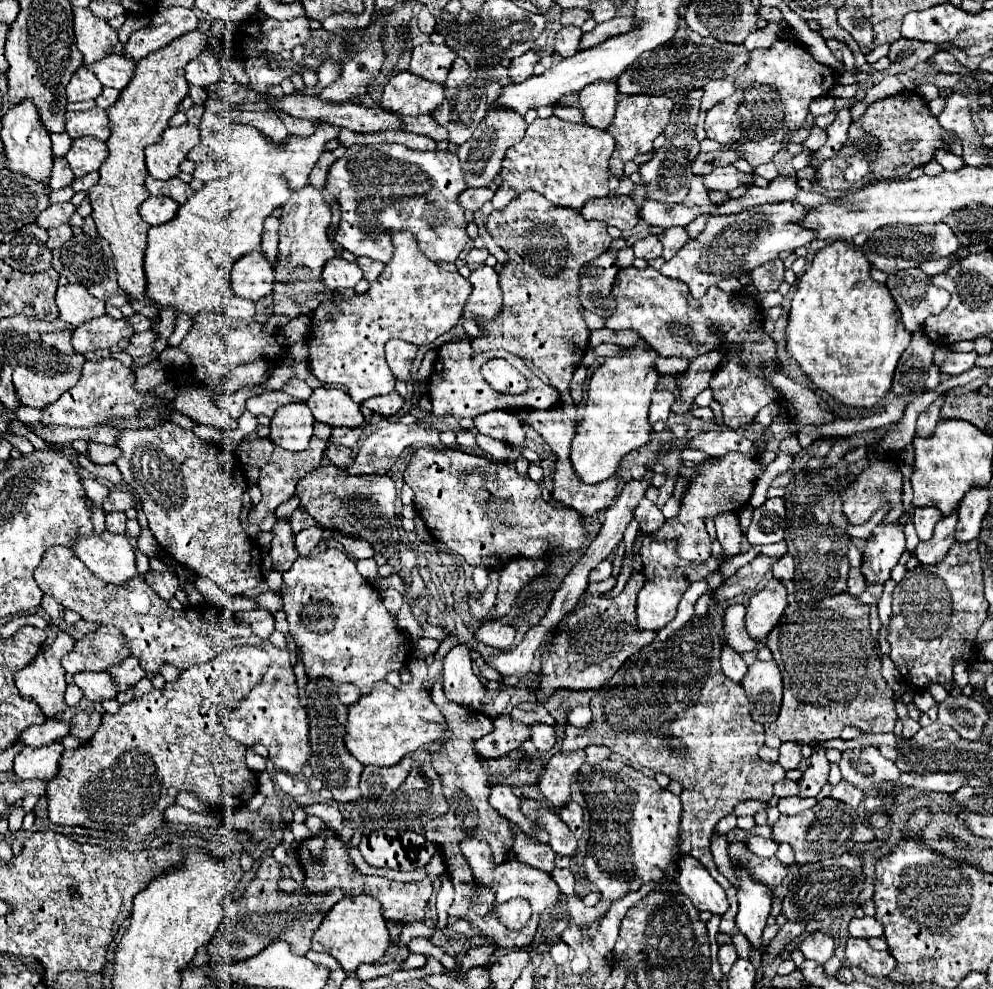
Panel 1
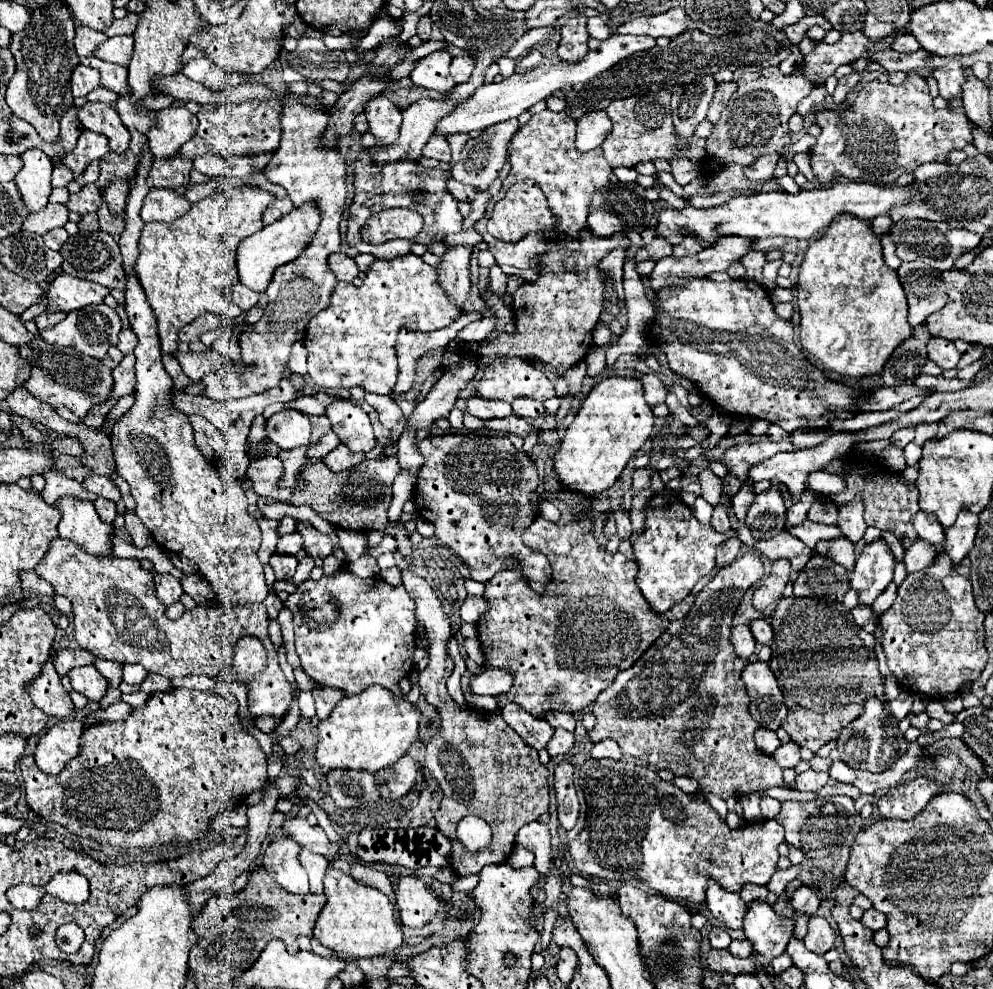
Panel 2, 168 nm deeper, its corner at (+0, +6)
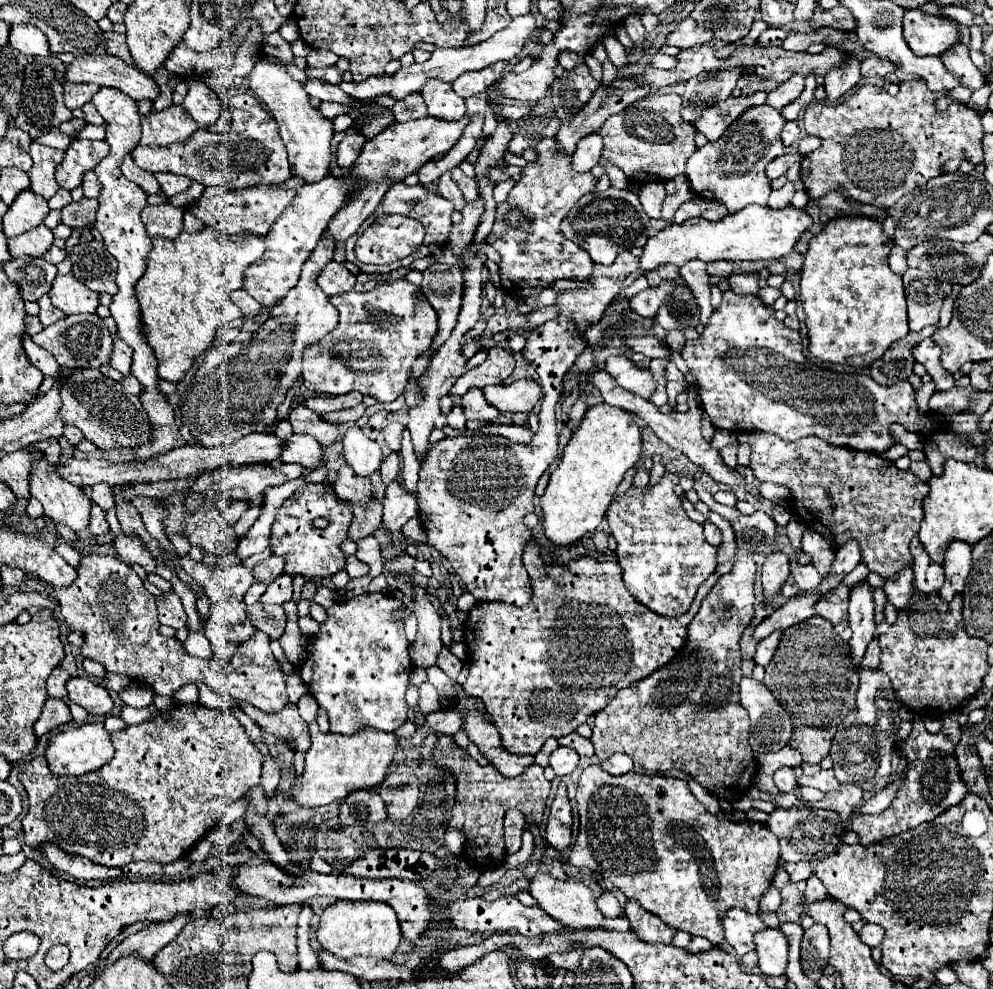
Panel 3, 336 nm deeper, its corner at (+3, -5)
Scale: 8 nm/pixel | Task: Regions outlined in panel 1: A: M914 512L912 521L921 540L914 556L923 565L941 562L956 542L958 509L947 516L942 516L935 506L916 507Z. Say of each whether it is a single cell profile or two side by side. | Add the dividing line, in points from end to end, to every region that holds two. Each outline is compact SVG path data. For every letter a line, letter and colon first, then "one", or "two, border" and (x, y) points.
A: two, border (942, 516), (936, 522), (931, 536), (921, 541)

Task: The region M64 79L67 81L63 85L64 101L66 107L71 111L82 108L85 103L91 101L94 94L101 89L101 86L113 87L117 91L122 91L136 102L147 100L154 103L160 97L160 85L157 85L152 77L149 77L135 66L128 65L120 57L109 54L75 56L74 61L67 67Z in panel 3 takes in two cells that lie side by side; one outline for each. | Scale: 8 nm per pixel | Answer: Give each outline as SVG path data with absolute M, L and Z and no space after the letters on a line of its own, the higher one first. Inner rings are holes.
M109 54L75 56L74 61L67 67L64 79L67 82L92 82L101 86L113 87L117 91L122 91L122 93L129 95L129 97L132 97L136 102L147 100L148 102L152 101L154 103L156 99L160 97L160 85L157 85L152 77L149 77L135 66L132 67L132 65L128 65L128 63L120 59L120 57Z
M66 82L63 85L64 101L66 107L74 109L82 108L85 103L91 101L94 94L101 89L101 85L96 83L74 83Z

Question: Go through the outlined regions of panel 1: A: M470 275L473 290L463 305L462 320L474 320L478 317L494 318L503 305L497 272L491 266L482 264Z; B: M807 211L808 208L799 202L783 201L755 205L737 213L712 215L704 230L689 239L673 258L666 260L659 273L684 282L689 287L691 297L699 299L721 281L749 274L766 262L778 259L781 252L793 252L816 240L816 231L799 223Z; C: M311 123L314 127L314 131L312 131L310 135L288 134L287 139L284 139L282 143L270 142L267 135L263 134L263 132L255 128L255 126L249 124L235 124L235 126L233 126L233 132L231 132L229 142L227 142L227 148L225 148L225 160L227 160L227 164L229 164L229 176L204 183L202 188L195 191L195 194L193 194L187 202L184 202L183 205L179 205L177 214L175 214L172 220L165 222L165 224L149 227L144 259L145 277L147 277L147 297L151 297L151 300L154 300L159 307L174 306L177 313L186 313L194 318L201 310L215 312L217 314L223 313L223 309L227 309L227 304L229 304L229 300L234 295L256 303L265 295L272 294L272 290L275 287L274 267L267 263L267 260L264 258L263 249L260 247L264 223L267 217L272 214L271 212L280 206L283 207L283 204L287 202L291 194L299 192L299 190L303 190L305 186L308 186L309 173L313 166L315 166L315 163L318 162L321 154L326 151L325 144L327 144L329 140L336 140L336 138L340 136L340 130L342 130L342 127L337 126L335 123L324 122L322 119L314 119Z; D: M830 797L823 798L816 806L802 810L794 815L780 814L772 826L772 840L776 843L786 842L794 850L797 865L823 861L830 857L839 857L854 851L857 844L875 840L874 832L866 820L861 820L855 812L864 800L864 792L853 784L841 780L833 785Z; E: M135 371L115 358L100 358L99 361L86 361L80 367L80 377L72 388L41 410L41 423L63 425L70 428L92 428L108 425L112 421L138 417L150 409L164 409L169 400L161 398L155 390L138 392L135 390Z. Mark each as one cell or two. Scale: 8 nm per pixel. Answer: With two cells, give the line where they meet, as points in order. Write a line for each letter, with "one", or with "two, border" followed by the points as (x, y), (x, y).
A: one
B: one
C: two, border (259, 248), (245, 253), (232, 266), (229, 273), (229, 282), (231, 291), (234, 294)
D: two, border (829, 797), (843, 801), (855, 809)
E: one

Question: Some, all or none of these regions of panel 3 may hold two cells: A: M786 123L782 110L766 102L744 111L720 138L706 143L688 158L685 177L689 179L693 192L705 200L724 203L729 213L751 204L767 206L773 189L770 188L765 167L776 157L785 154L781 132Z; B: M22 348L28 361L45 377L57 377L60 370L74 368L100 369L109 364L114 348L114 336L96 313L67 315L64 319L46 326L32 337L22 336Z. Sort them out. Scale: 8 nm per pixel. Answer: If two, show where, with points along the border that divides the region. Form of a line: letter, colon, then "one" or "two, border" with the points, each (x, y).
A: one
B: two, border (31, 337), (39, 346), (47, 350), (62, 368)

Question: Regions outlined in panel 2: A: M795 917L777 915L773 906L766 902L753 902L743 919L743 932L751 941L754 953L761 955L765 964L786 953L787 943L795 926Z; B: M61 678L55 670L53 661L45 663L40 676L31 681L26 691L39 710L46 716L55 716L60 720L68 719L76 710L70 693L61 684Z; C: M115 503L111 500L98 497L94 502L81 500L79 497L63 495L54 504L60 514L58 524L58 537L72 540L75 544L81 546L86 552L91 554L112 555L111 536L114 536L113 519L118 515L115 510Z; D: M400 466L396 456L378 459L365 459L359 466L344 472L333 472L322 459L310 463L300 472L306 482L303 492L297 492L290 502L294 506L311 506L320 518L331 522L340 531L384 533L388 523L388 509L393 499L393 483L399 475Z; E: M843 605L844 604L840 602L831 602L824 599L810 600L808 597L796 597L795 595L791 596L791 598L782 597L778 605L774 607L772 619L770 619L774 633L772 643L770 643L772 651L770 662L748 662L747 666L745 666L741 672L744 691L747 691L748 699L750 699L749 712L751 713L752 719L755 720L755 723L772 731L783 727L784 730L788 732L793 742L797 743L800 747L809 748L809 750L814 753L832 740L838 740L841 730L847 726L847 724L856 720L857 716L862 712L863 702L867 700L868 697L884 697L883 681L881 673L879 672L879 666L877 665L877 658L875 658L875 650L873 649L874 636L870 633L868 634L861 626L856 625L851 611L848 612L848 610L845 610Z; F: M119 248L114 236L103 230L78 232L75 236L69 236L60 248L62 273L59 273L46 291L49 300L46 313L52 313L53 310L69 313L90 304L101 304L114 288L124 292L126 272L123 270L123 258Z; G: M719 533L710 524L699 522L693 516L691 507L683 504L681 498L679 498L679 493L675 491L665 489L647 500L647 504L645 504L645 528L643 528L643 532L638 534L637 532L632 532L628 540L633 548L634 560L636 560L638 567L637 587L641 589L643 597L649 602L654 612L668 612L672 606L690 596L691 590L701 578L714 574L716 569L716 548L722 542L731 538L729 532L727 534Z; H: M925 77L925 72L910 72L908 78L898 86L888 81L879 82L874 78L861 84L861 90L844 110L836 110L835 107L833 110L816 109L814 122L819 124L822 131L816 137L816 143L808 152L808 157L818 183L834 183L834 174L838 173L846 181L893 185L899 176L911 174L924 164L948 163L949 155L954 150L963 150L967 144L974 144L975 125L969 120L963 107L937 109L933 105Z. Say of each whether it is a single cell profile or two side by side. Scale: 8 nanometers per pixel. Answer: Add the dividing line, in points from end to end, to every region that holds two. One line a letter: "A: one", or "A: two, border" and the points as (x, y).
A: one
B: one
C: two, border (93, 502), (93, 507), (98, 517), (104, 523), (111, 524)
D: one
E: two, border (768, 663), (770, 670), (775, 676), (787, 709), (785, 719), (781, 723), (782, 726)
F: two, border (62, 272), (64, 271), (70, 275), (94, 281), (109, 290)
G: one
H: one

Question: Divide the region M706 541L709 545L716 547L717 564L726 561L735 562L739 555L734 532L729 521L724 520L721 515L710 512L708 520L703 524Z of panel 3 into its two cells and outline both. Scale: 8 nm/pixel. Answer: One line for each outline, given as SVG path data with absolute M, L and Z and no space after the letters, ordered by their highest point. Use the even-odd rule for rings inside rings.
M710 512L708 520L722 532L721 545L716 547L716 561L717 564L726 563L726 561L735 562L735 558L739 555L739 548L737 547L734 532L729 521L724 520L721 515Z
M706 520L703 524L703 529L706 541L708 541L709 545L713 545L713 547L721 545L722 532L719 527L716 527L716 525L713 525L710 521Z

